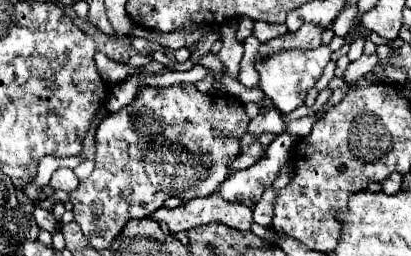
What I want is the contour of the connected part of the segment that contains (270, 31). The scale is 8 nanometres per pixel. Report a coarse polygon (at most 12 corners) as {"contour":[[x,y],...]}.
{"contour":[[254,24],[254,36],[260,42],[286,34],[284,24]]}

